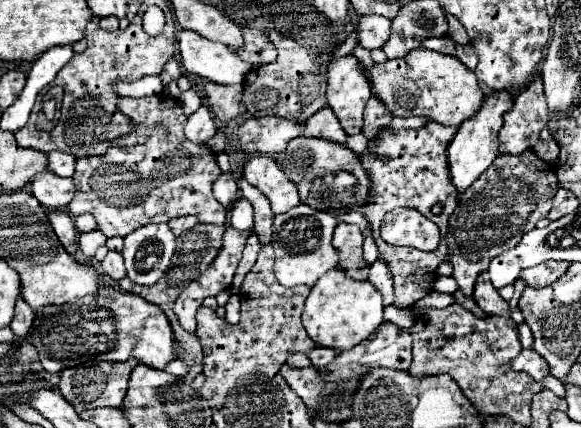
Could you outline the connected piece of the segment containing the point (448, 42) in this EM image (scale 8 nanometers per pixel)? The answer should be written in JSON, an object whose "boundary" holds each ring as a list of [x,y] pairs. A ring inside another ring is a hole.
{"boundary":[[[438,37],[438,39],[428,39],[422,47],[430,49],[430,51],[438,51],[444,55],[456,55],[456,45],[452,43],[452,39],[448,37]]]}

